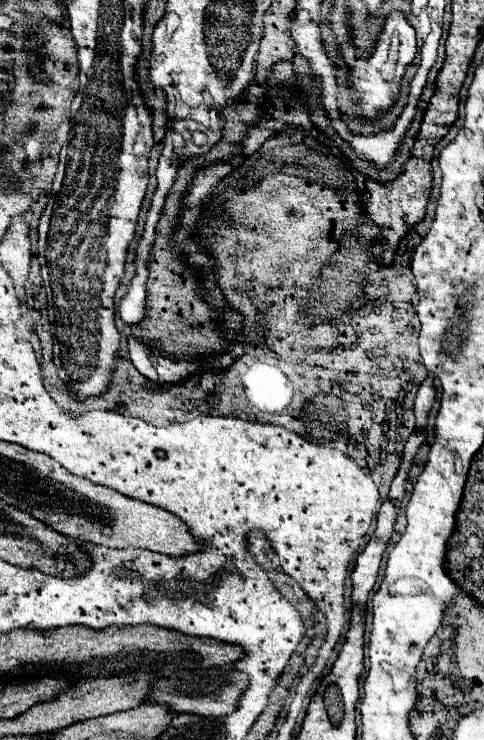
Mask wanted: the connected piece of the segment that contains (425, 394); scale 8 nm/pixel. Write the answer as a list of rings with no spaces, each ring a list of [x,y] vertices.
[[[425,378],[419,386],[417,398],[415,398],[415,416],[417,416],[417,424],[425,424],[427,422],[427,412],[431,410],[435,402],[435,386],[431,378]]]

